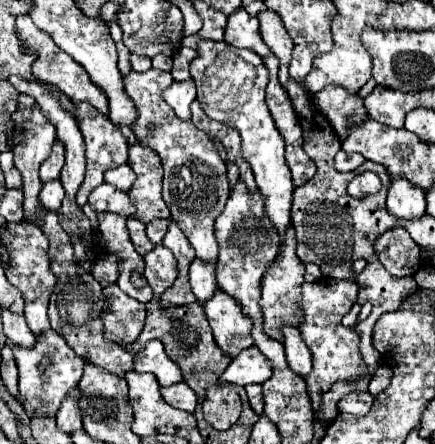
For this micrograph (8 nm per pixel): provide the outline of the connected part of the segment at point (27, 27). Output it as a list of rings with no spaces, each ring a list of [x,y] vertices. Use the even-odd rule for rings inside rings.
[[[19,16],[19,18],[17,18],[17,34],[19,34],[19,38],[25,42],[25,46],[27,46],[29,50],[35,50],[35,52],[37,52],[37,60],[33,62],[33,76],[35,76],[35,78],[39,78],[39,80],[43,80],[43,82],[47,82],[47,84],[57,86],[65,96],[71,98],[73,104],[87,102],[87,104],[91,104],[93,108],[97,108],[99,112],[107,114],[107,108],[109,108],[109,106],[107,106],[105,94],[91,82],[89,74],[87,74],[73,58],[69,58],[69,56],[53,42],[53,38],[49,38],[49,34],[41,32],[41,30],[33,24],[33,20],[31,20],[29,16]]]

